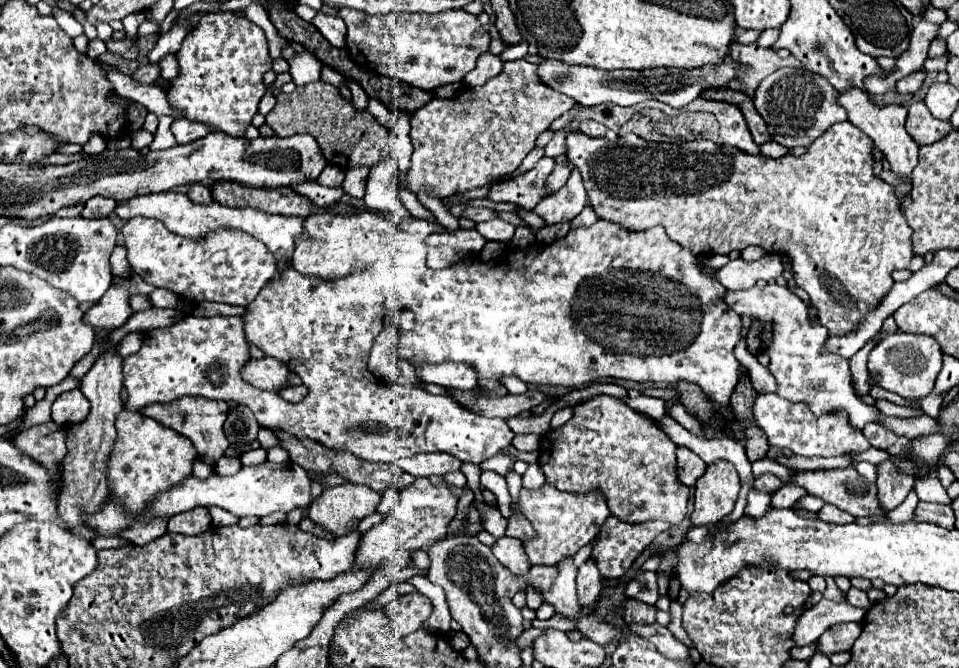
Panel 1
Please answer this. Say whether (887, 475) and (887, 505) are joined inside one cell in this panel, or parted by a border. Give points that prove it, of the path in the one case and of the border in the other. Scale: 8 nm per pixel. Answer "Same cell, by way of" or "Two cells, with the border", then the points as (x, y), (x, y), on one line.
Same cell, by way of (888, 490)

